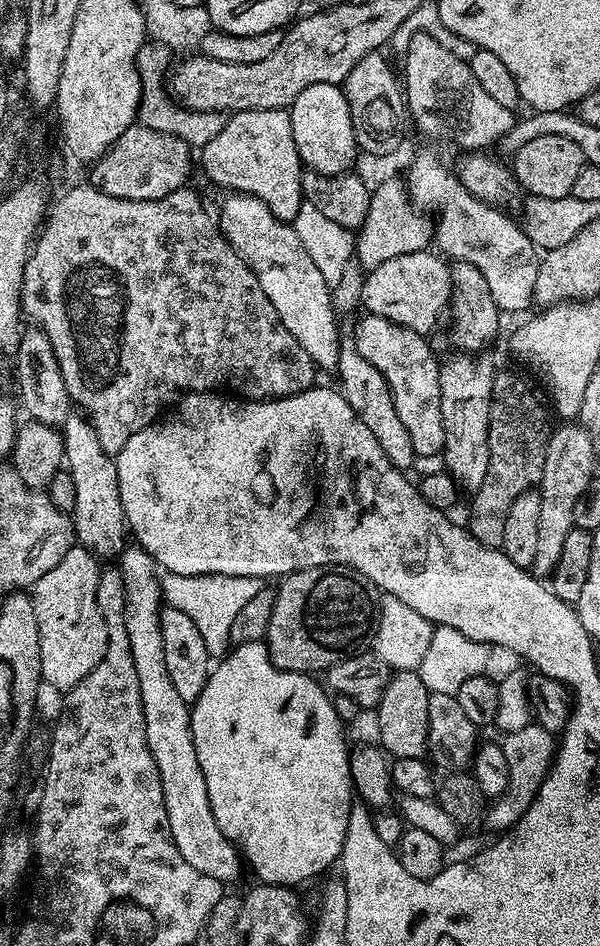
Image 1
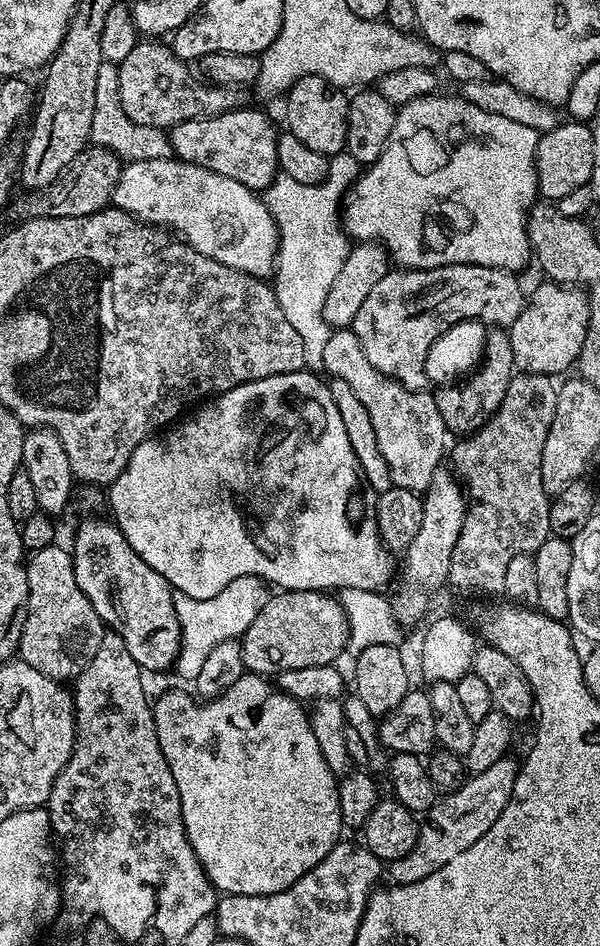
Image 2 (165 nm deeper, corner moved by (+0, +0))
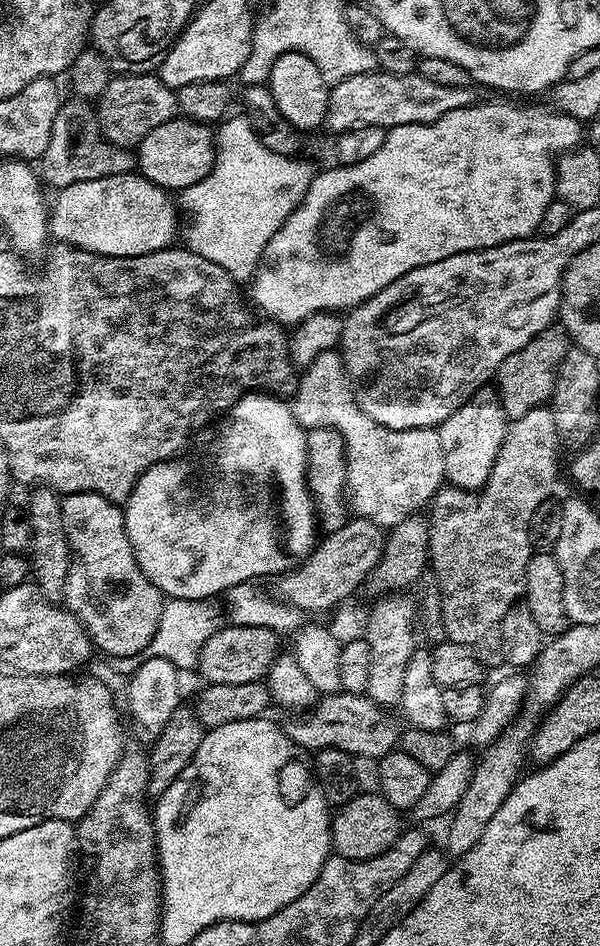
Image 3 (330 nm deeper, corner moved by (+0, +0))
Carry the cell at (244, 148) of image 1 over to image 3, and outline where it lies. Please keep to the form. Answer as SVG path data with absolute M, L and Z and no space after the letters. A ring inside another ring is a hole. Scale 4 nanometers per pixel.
M173 118L162 122L162 126L154 126L154 130L142 138L134 155L139 175L154 182L159 188L183 190L210 174L214 159L214 132L209 125L199 124L196 120Z

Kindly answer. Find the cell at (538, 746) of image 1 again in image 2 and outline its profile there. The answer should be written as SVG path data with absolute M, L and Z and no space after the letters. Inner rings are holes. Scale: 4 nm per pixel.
M506 755L490 770L484 770L469 775L461 783L460 787L441 795L437 799L435 806L423 817L420 826L420 837L410 850L410 854L401 860L391 861L387 865L386 872L392 875L390 878L392 884L409 884L418 882L446 866L457 856L462 854L462 850L470 850L494 822L502 814L502 810L508 804L508 799L512 797L512 788L516 785L516 774L518 771L517 761L512 761L511 755Z

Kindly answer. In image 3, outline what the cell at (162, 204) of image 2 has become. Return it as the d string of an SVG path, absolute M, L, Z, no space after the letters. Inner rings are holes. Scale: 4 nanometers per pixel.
M135 171L126 174L114 174L110 178L94 178L90 182L74 182L70 186L59 189L55 193L56 201L51 201L50 215L48 218L48 230L53 241L59 242L61 245L69 248L81 248L87 252L93 252L99 256L141 256L142 254L150 254L157 252L163 248L169 247L173 243L172 240L176 236L176 212L178 216L178 204L175 199L172 200L167 191L159 188L154 182L150 182L144 176L137 174Z

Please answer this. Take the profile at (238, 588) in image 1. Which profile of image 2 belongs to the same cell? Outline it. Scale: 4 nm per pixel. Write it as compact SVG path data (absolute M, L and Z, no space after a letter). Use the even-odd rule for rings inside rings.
M256 576L234 578L234 582L230 582L226 590L218 590L214 598L190 598L190 594L173 591L174 610L180 623L180 653L176 656L174 672L188 682L195 682L210 650L220 642L243 637L250 622L254 622L262 606L266 606L269 595L269 585Z

